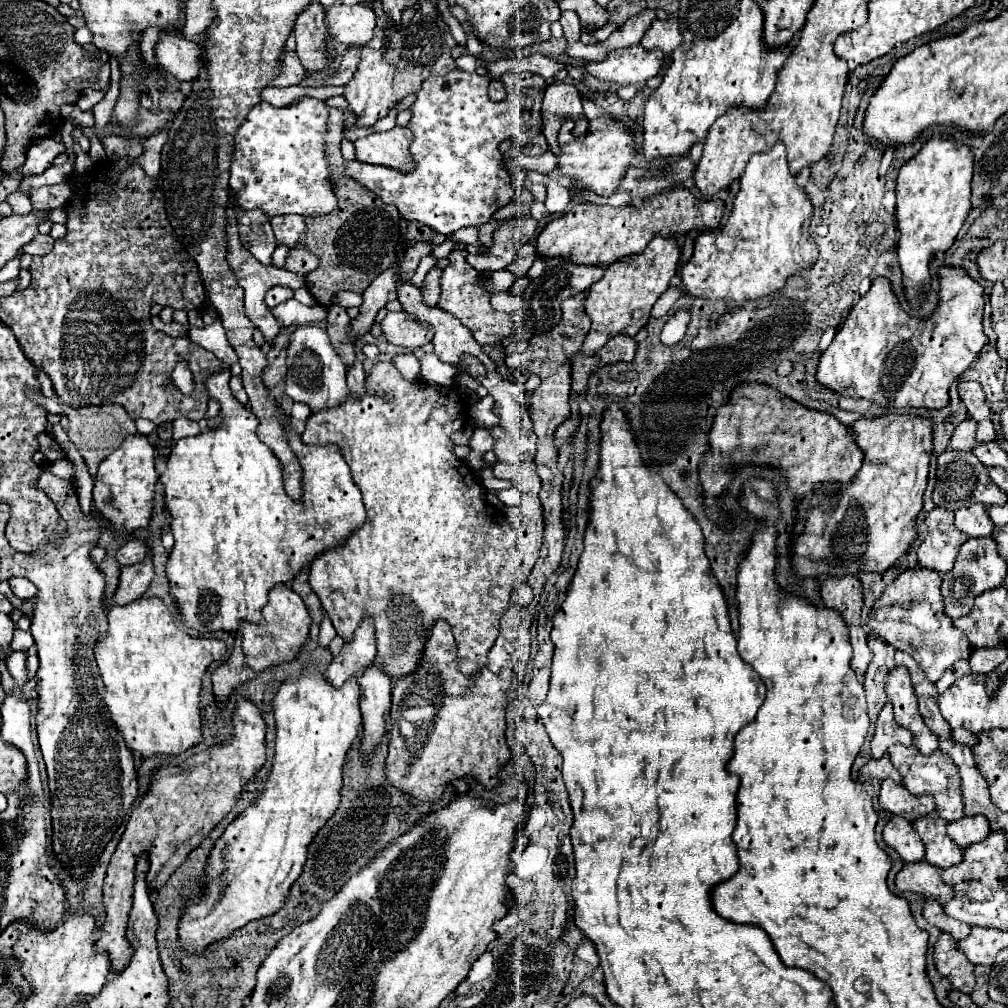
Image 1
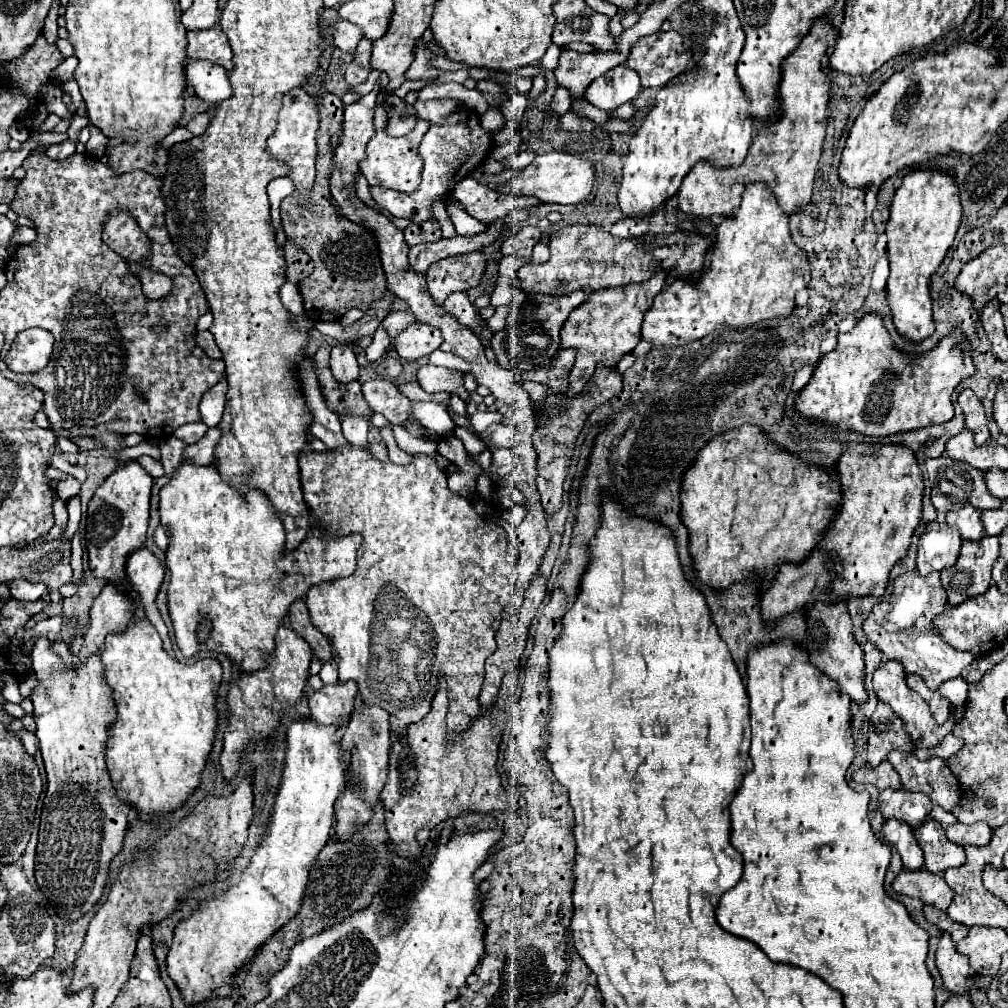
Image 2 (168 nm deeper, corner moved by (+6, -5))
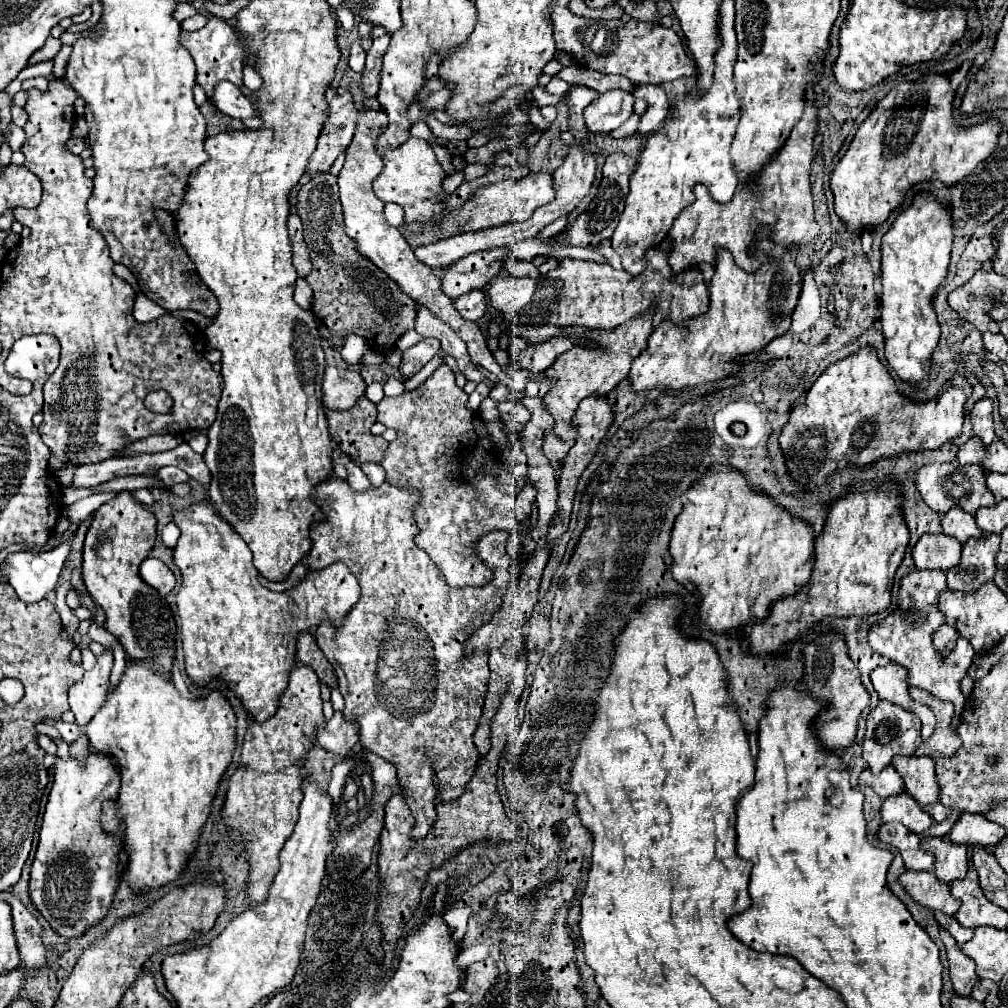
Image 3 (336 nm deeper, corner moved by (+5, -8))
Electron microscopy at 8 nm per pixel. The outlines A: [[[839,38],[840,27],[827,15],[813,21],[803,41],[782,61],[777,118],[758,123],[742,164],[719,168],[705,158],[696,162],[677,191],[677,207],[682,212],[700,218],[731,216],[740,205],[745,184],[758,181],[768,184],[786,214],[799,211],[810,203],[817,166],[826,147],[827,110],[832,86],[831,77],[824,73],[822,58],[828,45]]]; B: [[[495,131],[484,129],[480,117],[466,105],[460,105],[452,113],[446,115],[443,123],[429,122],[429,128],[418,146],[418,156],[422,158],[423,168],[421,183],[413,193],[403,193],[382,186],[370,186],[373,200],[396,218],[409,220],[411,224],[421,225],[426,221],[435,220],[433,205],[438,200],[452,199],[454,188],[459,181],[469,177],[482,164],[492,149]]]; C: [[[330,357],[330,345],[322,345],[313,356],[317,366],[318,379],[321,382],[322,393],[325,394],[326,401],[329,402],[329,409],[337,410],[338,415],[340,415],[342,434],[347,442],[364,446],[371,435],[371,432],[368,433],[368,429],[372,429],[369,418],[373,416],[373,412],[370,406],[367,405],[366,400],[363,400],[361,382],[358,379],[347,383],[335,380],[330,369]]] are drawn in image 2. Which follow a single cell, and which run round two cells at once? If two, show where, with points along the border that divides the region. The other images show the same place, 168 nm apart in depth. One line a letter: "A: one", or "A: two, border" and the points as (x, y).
A: one
B: one
C: two, border (341, 418), (346, 413), (363, 413), (368, 418)

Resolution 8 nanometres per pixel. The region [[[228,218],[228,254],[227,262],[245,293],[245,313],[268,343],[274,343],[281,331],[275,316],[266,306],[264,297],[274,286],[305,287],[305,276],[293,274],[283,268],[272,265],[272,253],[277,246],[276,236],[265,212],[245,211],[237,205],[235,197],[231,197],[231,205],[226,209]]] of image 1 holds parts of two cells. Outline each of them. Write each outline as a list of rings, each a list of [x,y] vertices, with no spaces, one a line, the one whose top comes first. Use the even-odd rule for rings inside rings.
[[[231,197],[231,205],[226,209],[228,218],[228,254],[227,262],[232,268],[238,280],[239,286],[244,290],[245,293],[245,313],[246,317],[249,318],[260,333],[262,333],[268,343],[274,343],[276,336],[281,331],[281,327],[278,325],[275,316],[271,314],[270,309],[266,306],[264,297],[270,288],[274,286],[288,286],[288,287],[305,287],[305,276],[299,274],[293,274],[283,268],[277,268],[276,266],[267,266],[260,264],[254,259],[252,254],[245,250],[239,240],[237,223],[236,223],[236,209],[238,205],[235,197]]]
[[[238,206],[236,223],[243,248],[260,264],[271,266],[272,253],[277,246],[277,240],[268,215],[259,210],[245,211]]]

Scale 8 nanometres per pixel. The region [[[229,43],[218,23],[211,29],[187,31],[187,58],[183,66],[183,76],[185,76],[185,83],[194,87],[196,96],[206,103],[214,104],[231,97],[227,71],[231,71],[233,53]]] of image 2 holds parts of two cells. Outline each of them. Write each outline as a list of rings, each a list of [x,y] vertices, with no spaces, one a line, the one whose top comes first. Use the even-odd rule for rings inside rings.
[[[217,23],[211,29],[187,31],[187,57],[208,60],[231,71],[231,47]]]
[[[187,57],[183,66],[183,76],[185,83],[194,87],[196,96],[206,103],[214,104],[231,97],[231,86],[227,80],[226,69],[218,64]]]

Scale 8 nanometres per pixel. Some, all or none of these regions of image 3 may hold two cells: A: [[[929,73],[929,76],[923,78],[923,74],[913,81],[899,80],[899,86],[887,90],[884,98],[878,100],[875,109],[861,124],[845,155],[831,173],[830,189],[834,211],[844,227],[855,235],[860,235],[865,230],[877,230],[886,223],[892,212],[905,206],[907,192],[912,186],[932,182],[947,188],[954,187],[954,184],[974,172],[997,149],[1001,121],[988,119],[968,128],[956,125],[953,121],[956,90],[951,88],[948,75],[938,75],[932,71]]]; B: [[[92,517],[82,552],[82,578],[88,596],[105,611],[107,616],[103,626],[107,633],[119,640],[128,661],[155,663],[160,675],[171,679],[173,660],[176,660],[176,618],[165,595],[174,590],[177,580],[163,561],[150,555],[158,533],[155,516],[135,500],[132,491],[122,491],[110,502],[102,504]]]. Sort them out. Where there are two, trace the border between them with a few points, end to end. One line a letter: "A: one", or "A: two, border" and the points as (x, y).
A: one
B: two, border (150, 555), (139, 565), (138, 572), (144, 581), (164, 597)

